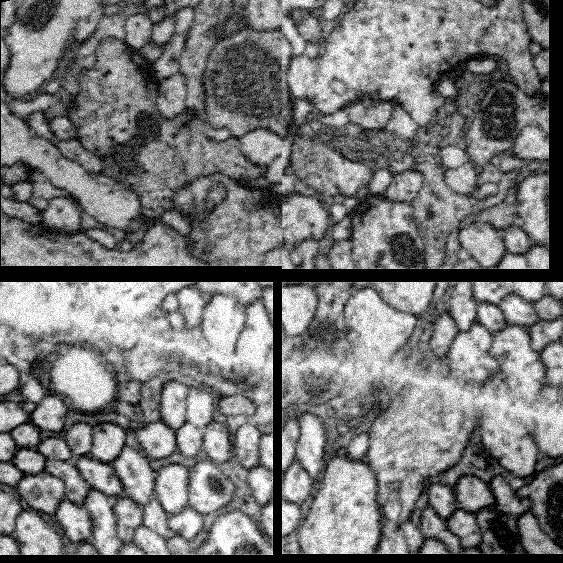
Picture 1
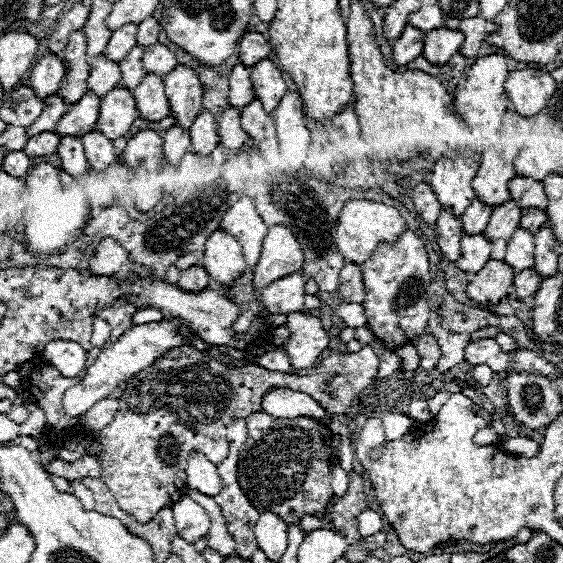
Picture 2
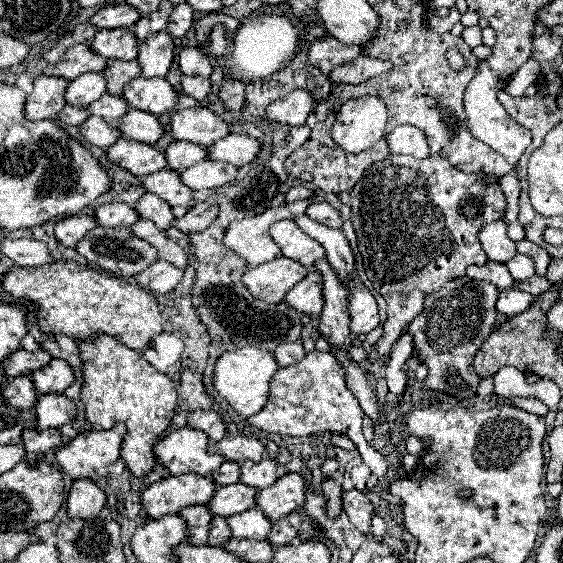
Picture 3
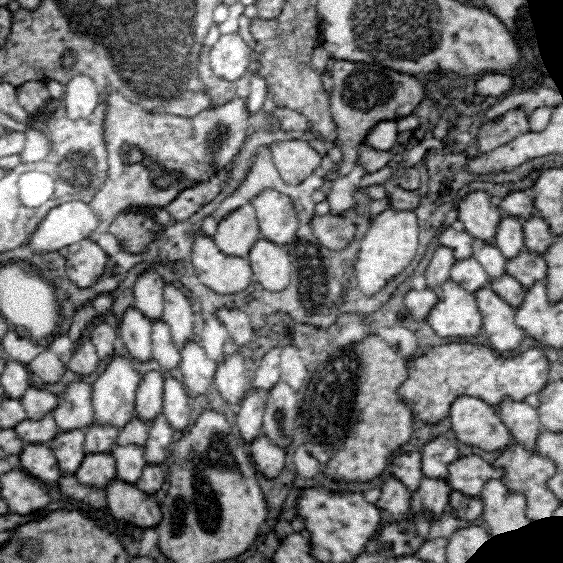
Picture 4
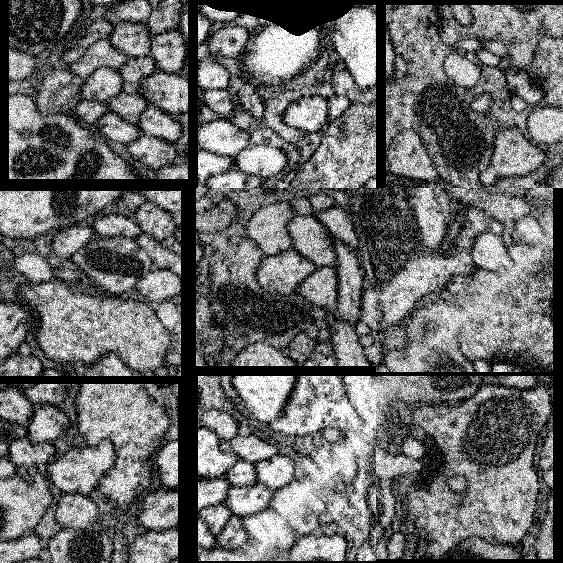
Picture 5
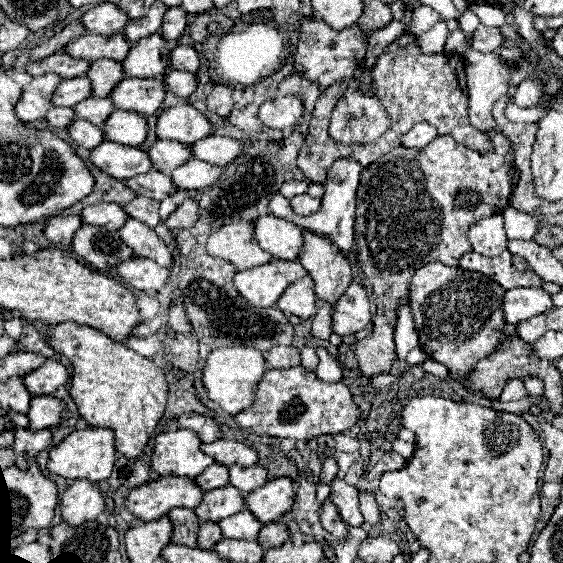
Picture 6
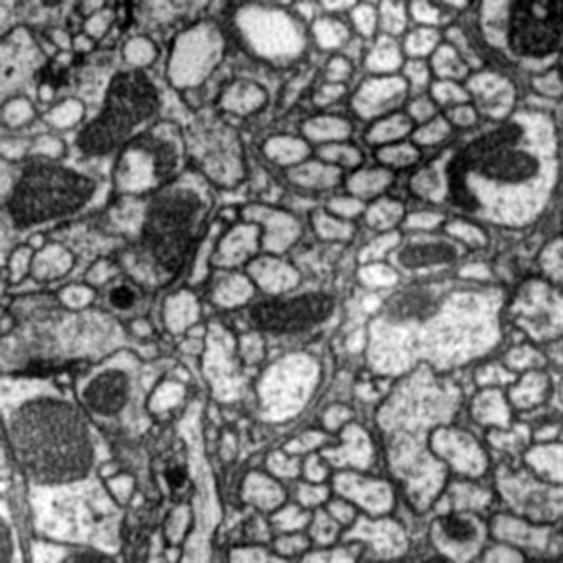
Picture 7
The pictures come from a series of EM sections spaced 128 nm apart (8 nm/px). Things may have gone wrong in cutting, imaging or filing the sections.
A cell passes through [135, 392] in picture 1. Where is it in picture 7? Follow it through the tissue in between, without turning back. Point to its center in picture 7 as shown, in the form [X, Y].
[293, 91]

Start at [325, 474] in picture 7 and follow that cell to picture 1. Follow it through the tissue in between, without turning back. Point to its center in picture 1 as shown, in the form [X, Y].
[491, 315]

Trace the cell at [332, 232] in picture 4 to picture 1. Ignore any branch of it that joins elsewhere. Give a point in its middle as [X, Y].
[340, 253]

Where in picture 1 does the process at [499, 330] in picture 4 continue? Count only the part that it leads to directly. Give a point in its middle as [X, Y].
[523, 367]

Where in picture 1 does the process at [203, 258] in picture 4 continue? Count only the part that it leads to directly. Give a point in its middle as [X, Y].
[255, 340]

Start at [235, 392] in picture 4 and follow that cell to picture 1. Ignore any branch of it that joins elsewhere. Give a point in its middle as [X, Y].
[248, 437]

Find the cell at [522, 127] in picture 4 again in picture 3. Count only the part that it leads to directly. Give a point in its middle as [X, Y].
[358, 507]

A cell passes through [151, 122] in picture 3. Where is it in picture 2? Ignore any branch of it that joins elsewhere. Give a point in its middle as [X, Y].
[151, 104]

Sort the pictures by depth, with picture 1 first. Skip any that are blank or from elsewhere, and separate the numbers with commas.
1, 2, 6, 3, 5, 7, 4

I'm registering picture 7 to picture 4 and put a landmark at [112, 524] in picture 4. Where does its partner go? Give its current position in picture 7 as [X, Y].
[489, 72]

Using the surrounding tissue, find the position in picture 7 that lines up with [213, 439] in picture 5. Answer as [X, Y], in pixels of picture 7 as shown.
[353, 436]

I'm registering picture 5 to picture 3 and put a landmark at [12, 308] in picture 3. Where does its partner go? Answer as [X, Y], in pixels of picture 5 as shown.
[0, 317]

